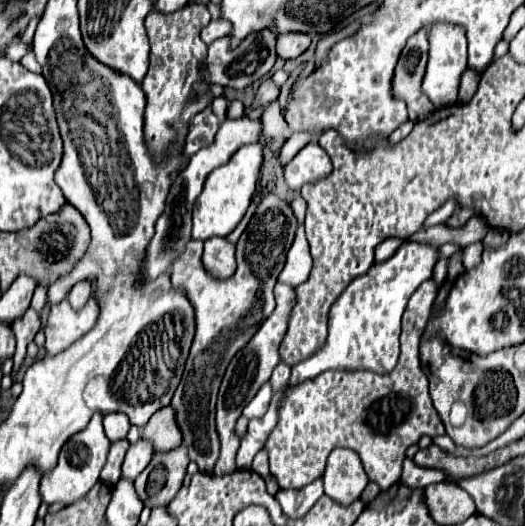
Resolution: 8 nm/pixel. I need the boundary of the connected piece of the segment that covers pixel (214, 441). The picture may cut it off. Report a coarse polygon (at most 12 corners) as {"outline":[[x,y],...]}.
{"outline":[[267,194],[237,242],[237,272],[173,262],[195,338],[171,400],[189,458],[219,458],[215,400],[229,360],[273,312],[297,230]]}

